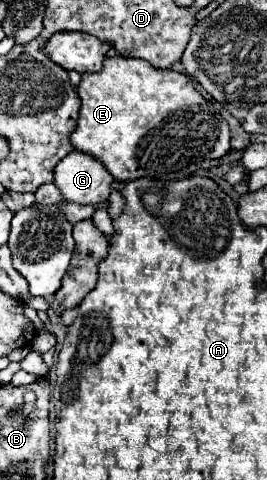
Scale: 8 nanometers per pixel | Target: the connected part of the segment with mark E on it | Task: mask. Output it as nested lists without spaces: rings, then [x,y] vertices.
[[[112,56],[112,58],[104,60],[104,68],[100,72],[82,74],[82,82],[78,86],[78,94],[80,94],[80,100],[82,100],[82,108],[80,108],[80,116],[78,116],[78,126],[72,132],[70,140],[72,140],[76,150],[82,150],[82,152],[88,152],[90,156],[96,156],[106,166],[106,170],[120,182],[128,182],[128,180],[136,180],[136,178],[158,178],[158,180],[162,178],[164,180],[170,174],[180,172],[180,170],[184,170],[184,168],[188,168],[192,164],[198,164],[202,160],[218,160],[230,150],[230,128],[228,128],[228,122],[224,118],[220,118],[220,114],[214,112],[214,108],[216,108],[214,102],[206,100],[196,90],[196,86],[192,84],[192,78],[188,74],[174,72],[174,70],[158,70],[158,68],[150,66],[146,60],[138,60],[138,58]]]

